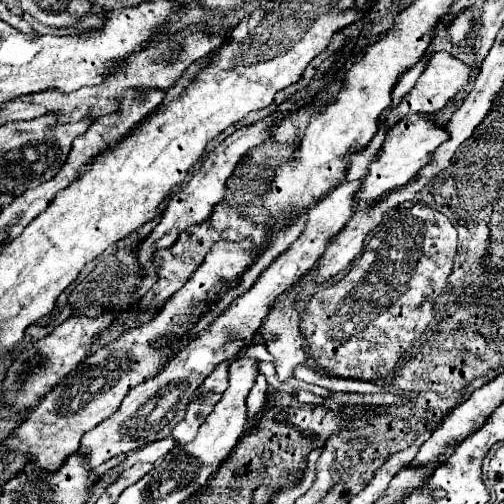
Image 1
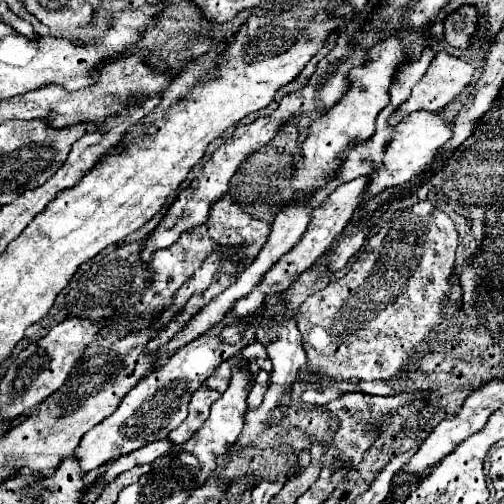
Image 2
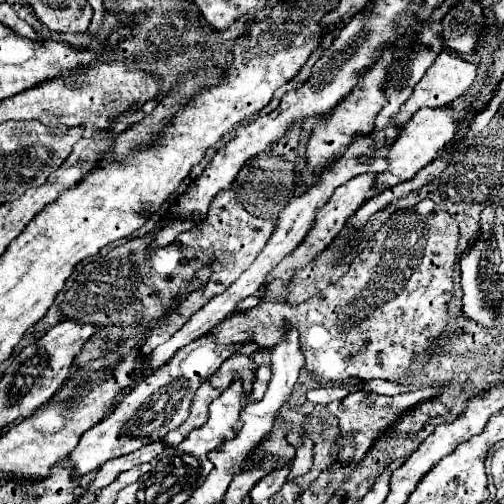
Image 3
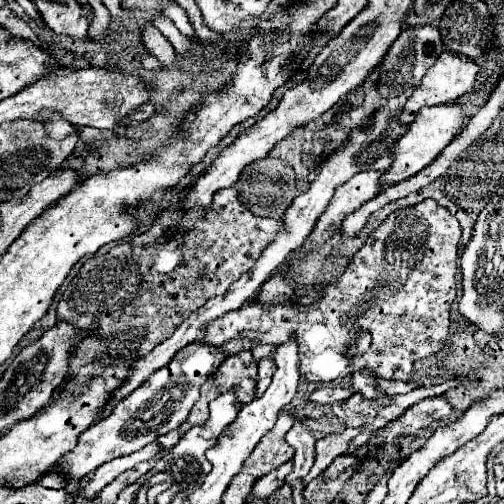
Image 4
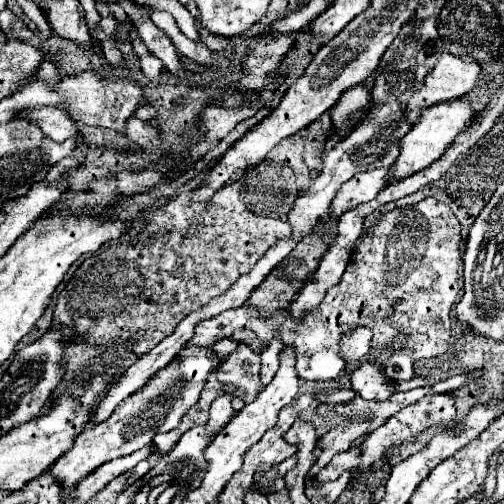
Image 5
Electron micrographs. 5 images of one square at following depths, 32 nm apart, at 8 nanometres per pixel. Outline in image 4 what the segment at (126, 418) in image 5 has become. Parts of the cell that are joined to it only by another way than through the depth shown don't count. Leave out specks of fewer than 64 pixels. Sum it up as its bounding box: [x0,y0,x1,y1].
[60,340,228,484]

